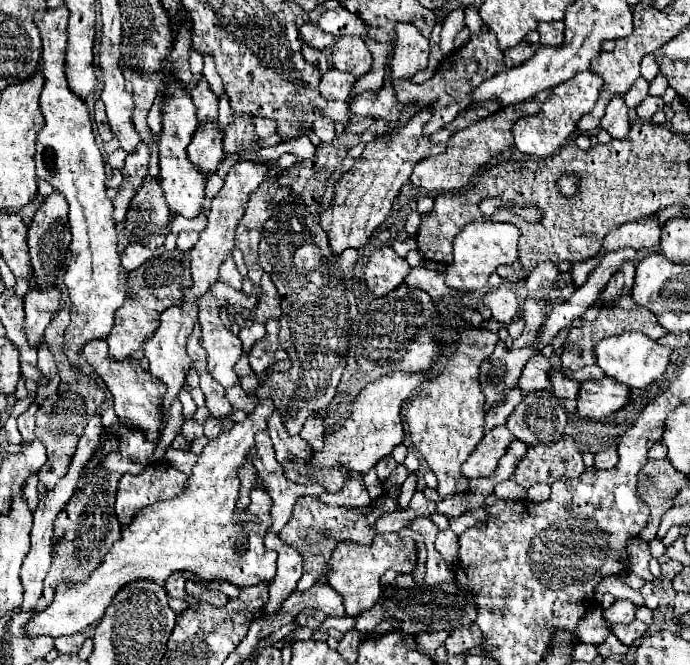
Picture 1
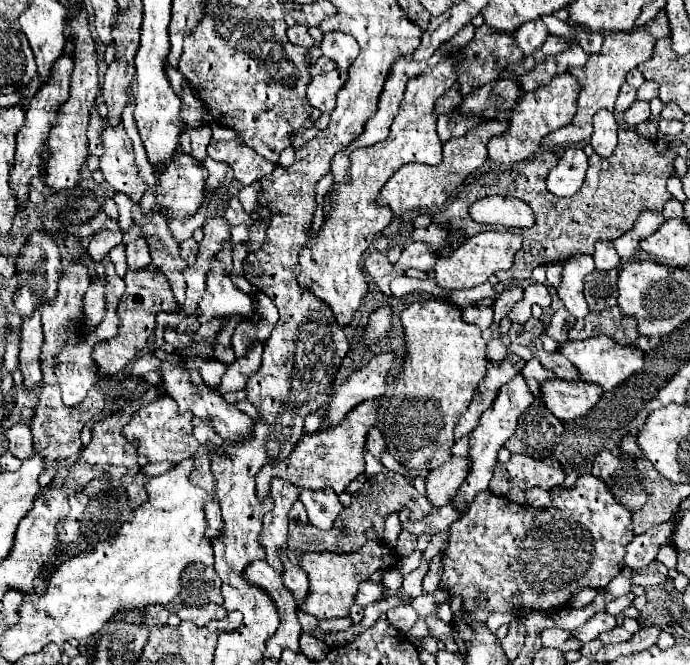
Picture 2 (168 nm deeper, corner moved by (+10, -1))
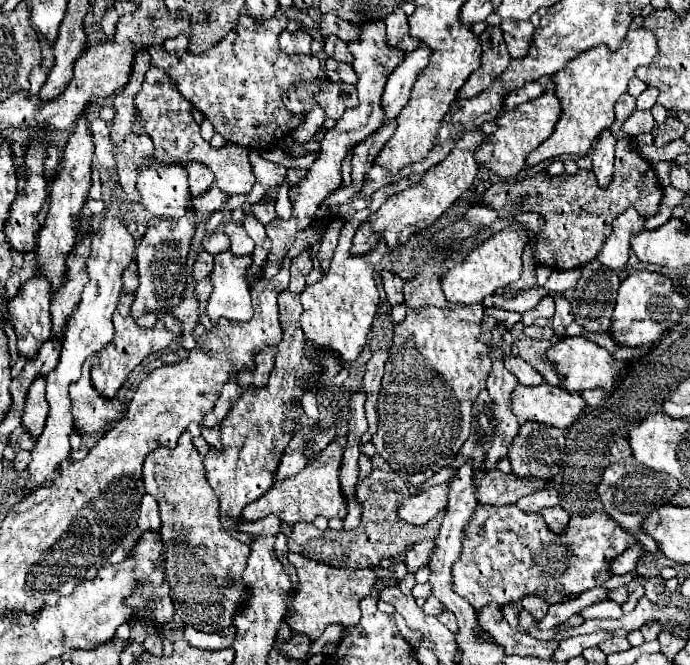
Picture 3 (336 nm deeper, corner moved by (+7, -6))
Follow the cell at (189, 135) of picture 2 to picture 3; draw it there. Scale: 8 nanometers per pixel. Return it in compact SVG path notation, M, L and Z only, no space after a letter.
M189 162L187 164L187 174L189 174L189 192L193 198L205 194L211 186L213 186L213 174L211 170L207 170L207 166L199 164L199 162Z

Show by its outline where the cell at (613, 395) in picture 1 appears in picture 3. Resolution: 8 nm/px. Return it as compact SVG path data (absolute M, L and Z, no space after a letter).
M517 386L511 394L513 414L525 422L539 422L555 428L569 428L585 408L579 392L571 394L559 386Z

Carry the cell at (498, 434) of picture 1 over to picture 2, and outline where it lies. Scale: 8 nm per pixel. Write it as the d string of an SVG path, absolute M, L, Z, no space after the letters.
M468 455L454 457L450 463L432 469L426 475L426 493L430 503L434 507L450 503L464 483L464 477L468 477Z

